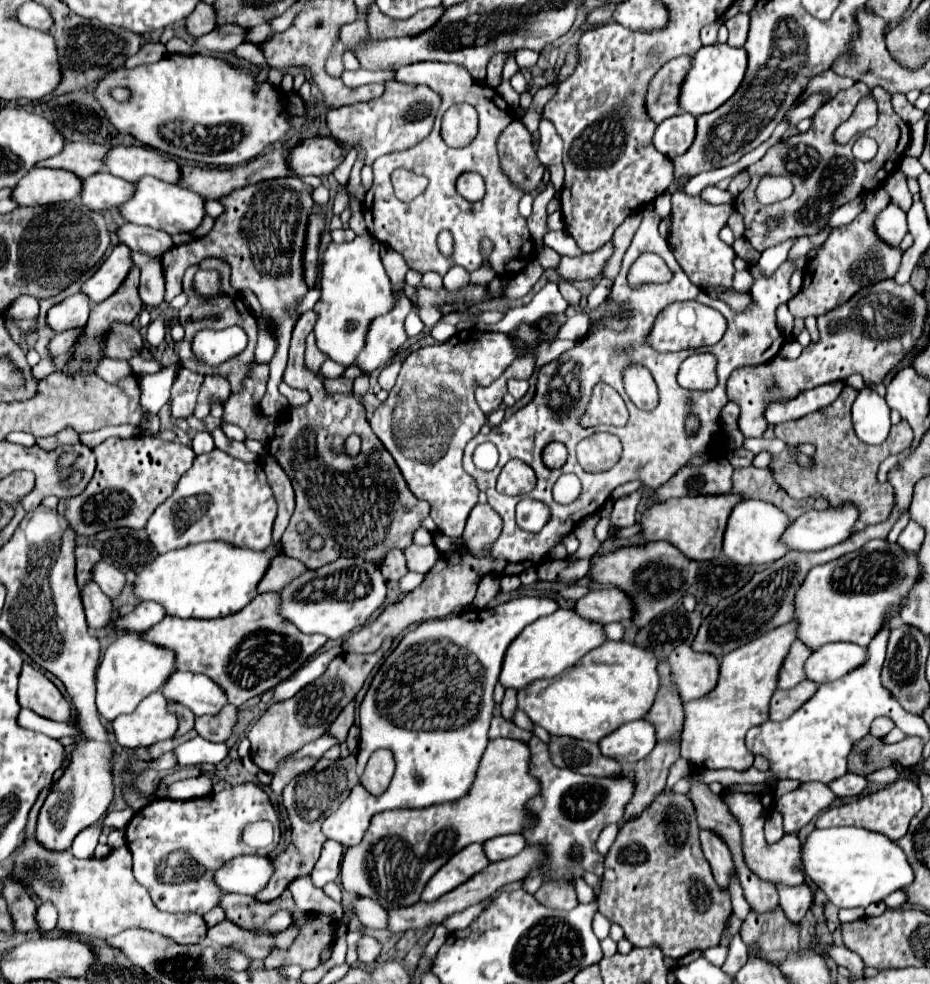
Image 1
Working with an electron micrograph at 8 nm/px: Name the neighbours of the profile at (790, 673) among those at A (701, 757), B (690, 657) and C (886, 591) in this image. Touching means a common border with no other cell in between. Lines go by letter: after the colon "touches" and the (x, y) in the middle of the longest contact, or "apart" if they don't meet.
A: touches (781, 663)
B: apart
C: touches (804, 644)

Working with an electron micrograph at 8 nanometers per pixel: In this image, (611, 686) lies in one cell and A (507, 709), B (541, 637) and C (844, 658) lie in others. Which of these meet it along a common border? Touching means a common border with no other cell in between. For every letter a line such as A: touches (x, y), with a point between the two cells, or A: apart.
A: touches (517, 699)
B: touches (565, 669)
C: apart

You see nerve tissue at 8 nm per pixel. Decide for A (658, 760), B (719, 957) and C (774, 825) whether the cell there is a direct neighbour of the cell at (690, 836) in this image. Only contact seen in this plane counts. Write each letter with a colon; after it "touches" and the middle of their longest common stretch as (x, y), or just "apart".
A: touches (644, 810)
B: touches (710, 947)
C: apart

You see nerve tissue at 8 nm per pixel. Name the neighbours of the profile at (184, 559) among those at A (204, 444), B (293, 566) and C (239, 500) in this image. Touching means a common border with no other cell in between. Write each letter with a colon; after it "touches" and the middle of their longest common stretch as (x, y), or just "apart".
A: apart
B: touches (264, 571)
C: touches (216, 540)

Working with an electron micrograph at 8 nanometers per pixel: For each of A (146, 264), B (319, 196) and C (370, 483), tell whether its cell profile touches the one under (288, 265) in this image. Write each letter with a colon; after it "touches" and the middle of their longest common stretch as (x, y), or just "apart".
A: touches (164, 290)
B: touches (312, 198)
C: touches (289, 346)

